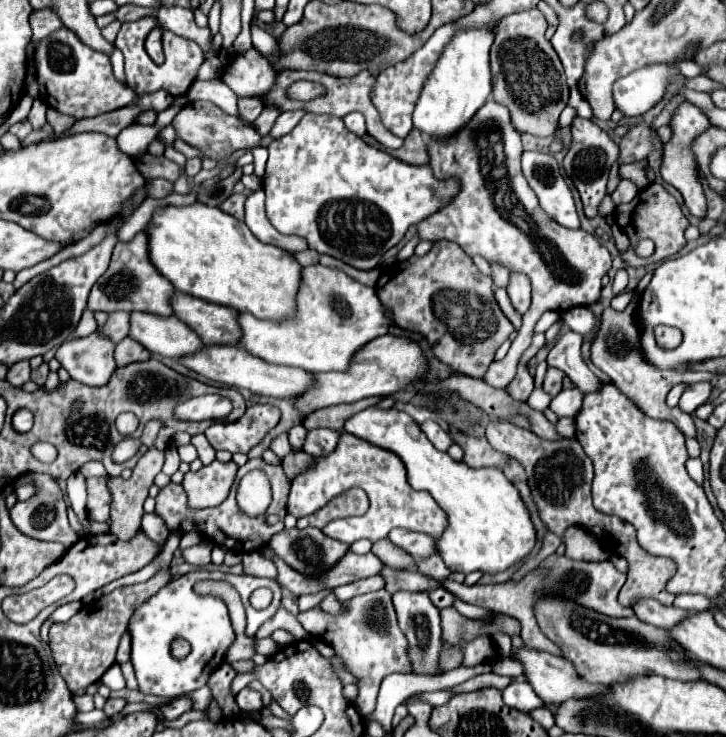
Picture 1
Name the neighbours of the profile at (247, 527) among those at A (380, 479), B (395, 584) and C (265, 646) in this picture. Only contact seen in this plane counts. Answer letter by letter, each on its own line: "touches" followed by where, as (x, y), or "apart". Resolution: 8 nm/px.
A: touches (287, 497)
B: apart
C: apart

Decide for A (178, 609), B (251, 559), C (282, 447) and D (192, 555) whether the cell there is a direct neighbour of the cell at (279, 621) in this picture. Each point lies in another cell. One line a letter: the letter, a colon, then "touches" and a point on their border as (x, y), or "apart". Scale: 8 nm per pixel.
A: touches (266, 620)
B: apart
C: apart
D: apart

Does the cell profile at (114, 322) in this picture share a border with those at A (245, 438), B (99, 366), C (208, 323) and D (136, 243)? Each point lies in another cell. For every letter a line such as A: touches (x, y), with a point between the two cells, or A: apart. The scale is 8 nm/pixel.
A: apart
B: touches (105, 337)
C: apart
D: touches (119, 310)

